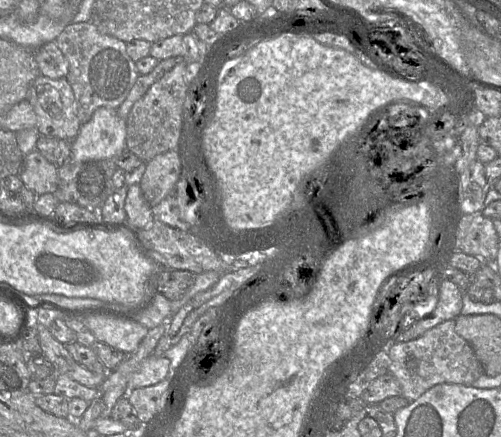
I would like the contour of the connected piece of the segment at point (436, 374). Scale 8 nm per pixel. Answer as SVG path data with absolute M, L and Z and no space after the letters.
M455 319L446 320L426 331L420 337L391 344L387 348L390 357L389 372L395 376L402 388L402 396L414 402L433 386L441 383L471 385L484 374L484 369L470 344L455 331Z

